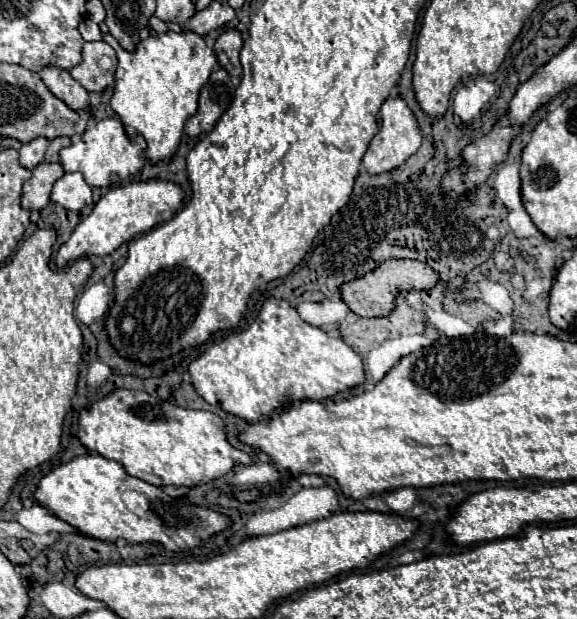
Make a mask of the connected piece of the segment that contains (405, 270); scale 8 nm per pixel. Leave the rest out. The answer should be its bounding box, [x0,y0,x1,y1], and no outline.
[340,259,438,317]

